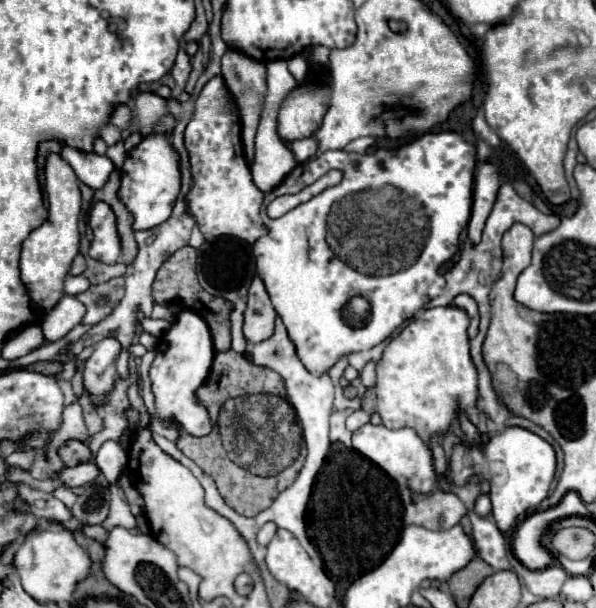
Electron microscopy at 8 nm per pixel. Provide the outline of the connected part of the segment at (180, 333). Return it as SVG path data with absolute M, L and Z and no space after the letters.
M182 310L172 328L158 340L156 358L150 368L152 390L156 394L156 412L160 418L174 420L192 436L206 436L210 432L210 418L204 406L198 406L196 390L206 382L214 360L214 344L206 322L192 310Z

